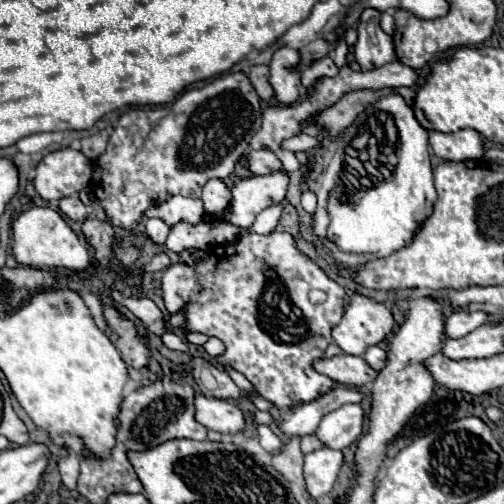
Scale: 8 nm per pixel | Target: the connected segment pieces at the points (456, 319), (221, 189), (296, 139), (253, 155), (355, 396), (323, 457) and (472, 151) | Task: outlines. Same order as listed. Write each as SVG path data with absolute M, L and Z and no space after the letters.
M457 310L449 316L447 324L445 324L445 334L449 338L463 338L467 336L469 332L477 330L479 326L483 326L487 322L489 314L487 312L463 312L463 310Z
M211 178L205 188L203 188L203 196L201 196L203 204L205 204L205 212L209 216L221 216L225 214L225 210L229 208L229 202L231 202L231 190L229 186L219 180L219 178Z
M301 132L297 136L291 136L291 138L281 142L281 148L283 150L291 150L291 152L305 152L305 150L311 150L315 146L319 146L319 142L313 136L305 134L305 132Z
M251 150L247 154L247 160L249 160L249 170L253 174L271 174L283 170L281 160L271 150Z
M333 388L325 396L313 400L313 402L295 406L291 416L287 420L279 422L279 430L287 438L315 434L317 424L321 422L321 416L337 410L343 404L355 404L361 400L363 400L363 394L357 388Z
M319 448L305 456L303 474L305 474L305 482L311 498L319 498L333 488L337 474L341 470L341 464L343 464L341 450Z
M471 128L459 130L455 134L429 132L429 144L441 160L465 162L465 160L477 160L483 156L483 140Z

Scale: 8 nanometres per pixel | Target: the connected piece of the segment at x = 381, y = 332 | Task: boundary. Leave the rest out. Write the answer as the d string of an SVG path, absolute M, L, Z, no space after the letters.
M357 294L351 298L343 320L333 328L333 340L345 354L361 356L369 346L387 340L393 326L393 314L385 304Z

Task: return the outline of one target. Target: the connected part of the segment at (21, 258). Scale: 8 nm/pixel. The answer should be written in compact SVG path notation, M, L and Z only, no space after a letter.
M31 208L23 212L13 226L13 256L19 264L25 266L49 266L49 268L67 268L83 270L91 262L89 246L75 236L75 232L65 224L59 212L51 208Z

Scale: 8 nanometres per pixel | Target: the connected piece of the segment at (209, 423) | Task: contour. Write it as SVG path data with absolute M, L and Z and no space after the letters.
M197 394L195 410L197 410L195 420L209 430L215 430L221 434L239 434L245 430L243 412L227 400L205 398L203 394Z

